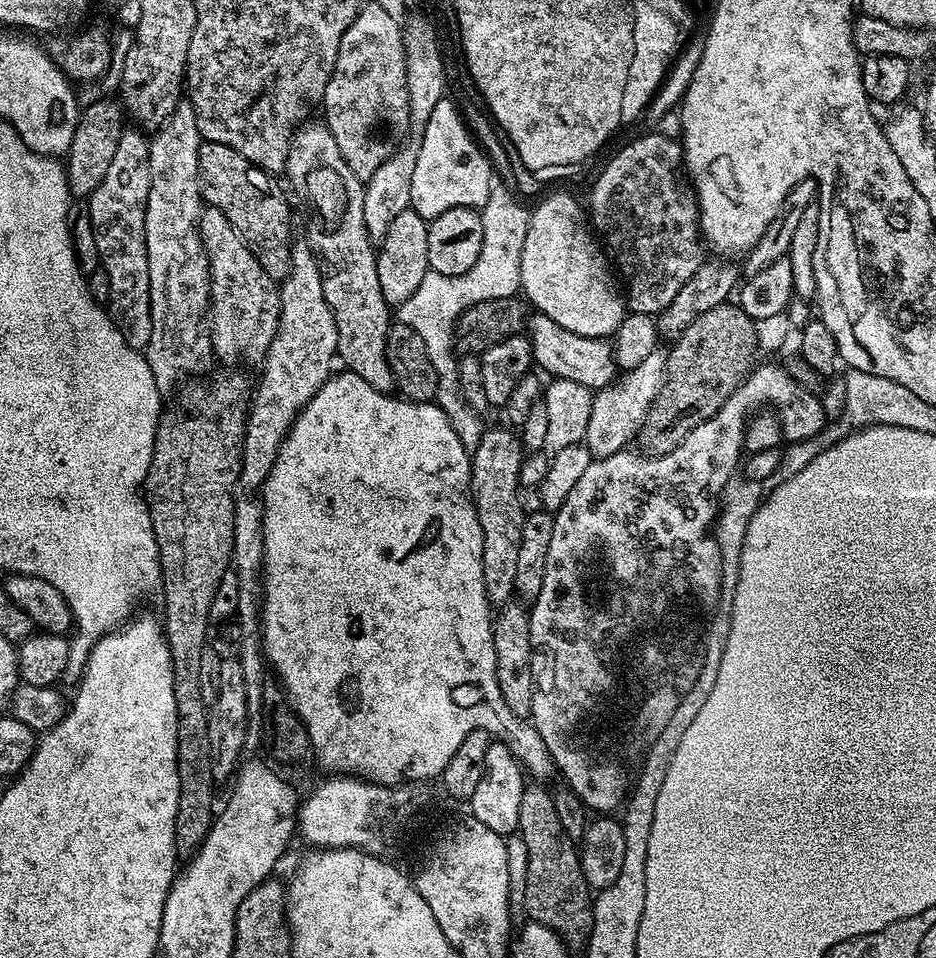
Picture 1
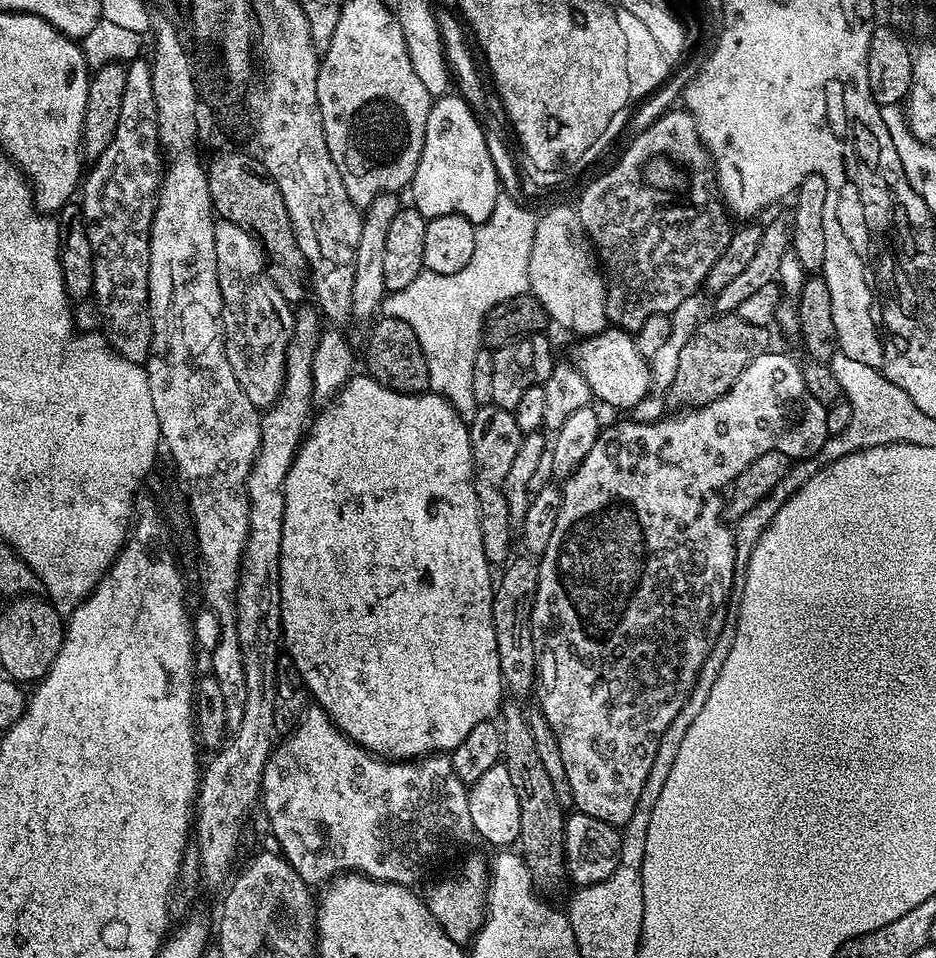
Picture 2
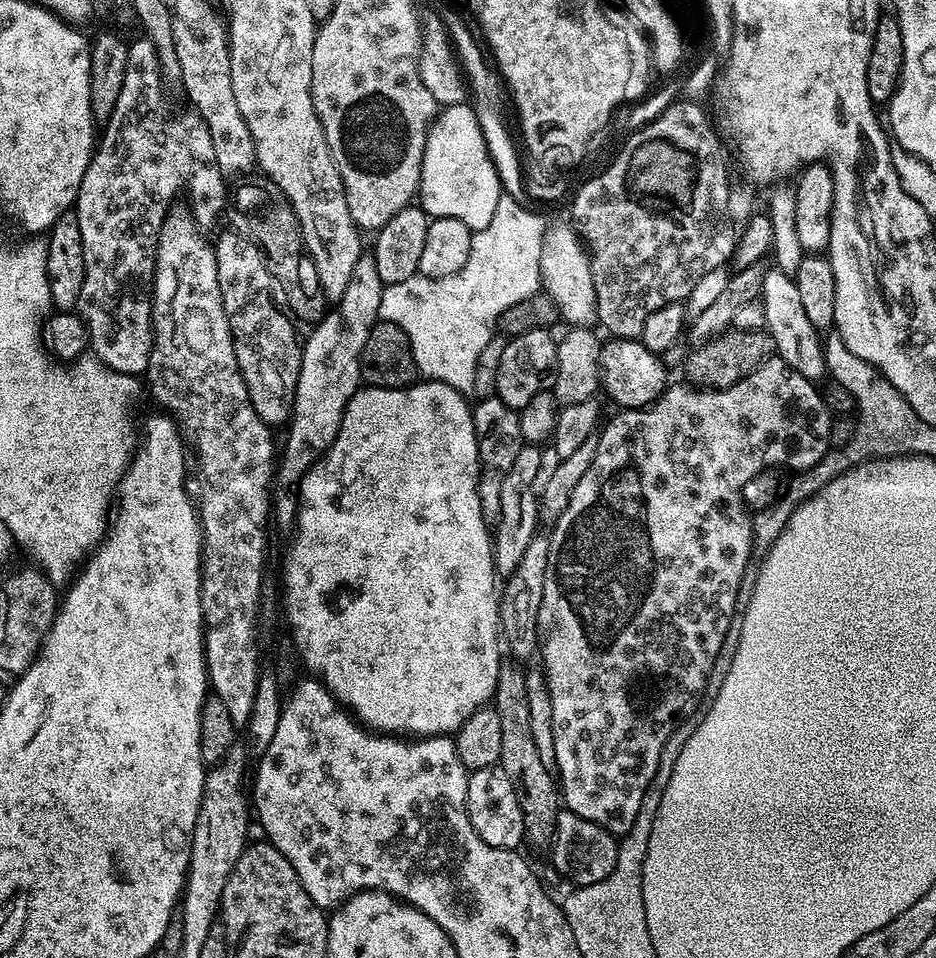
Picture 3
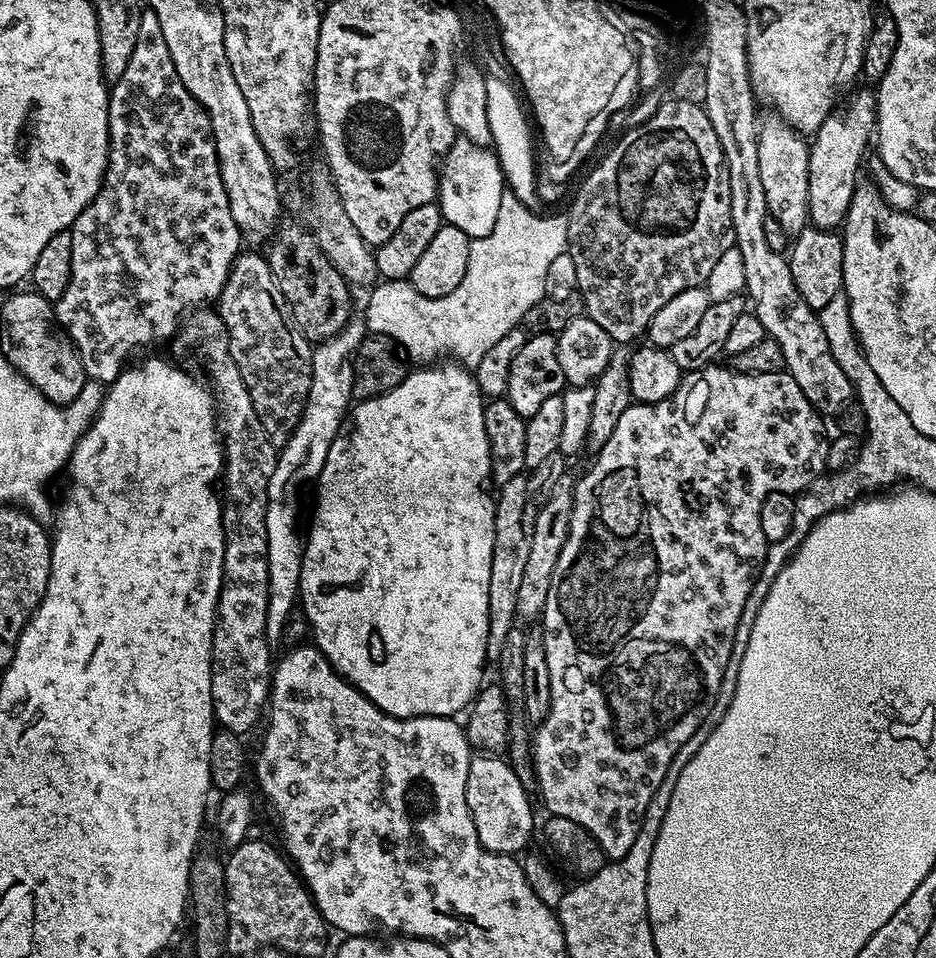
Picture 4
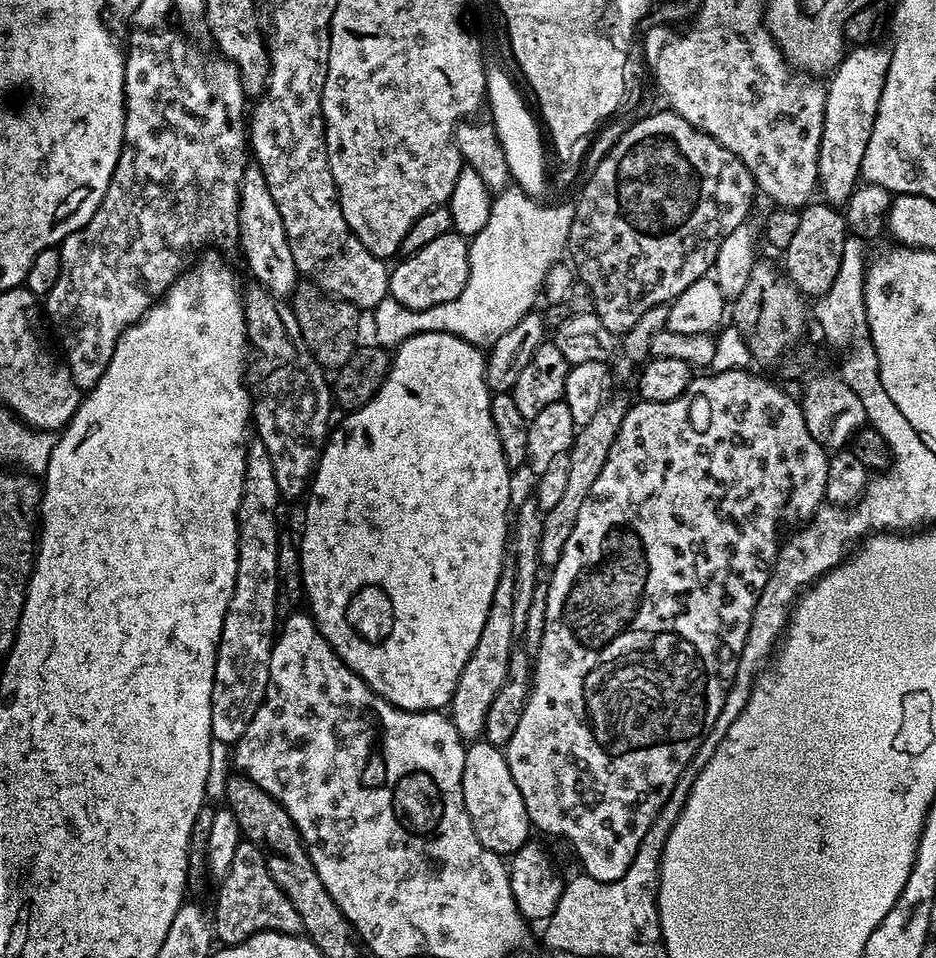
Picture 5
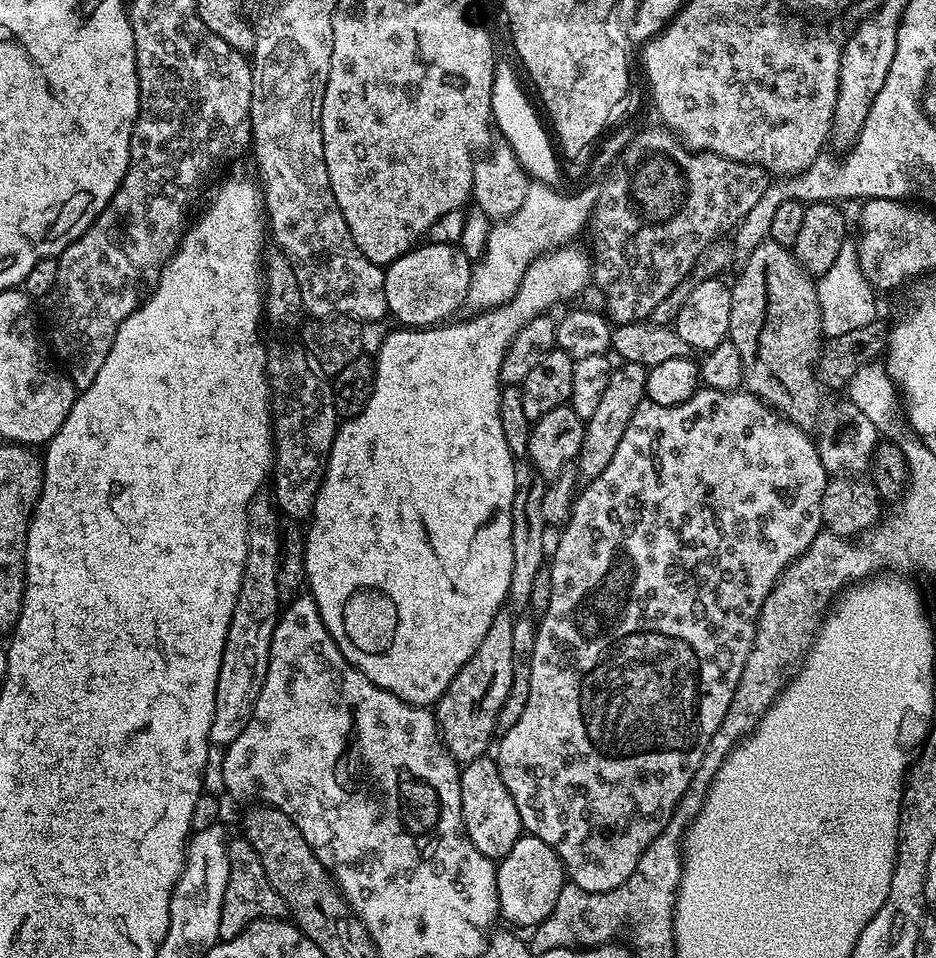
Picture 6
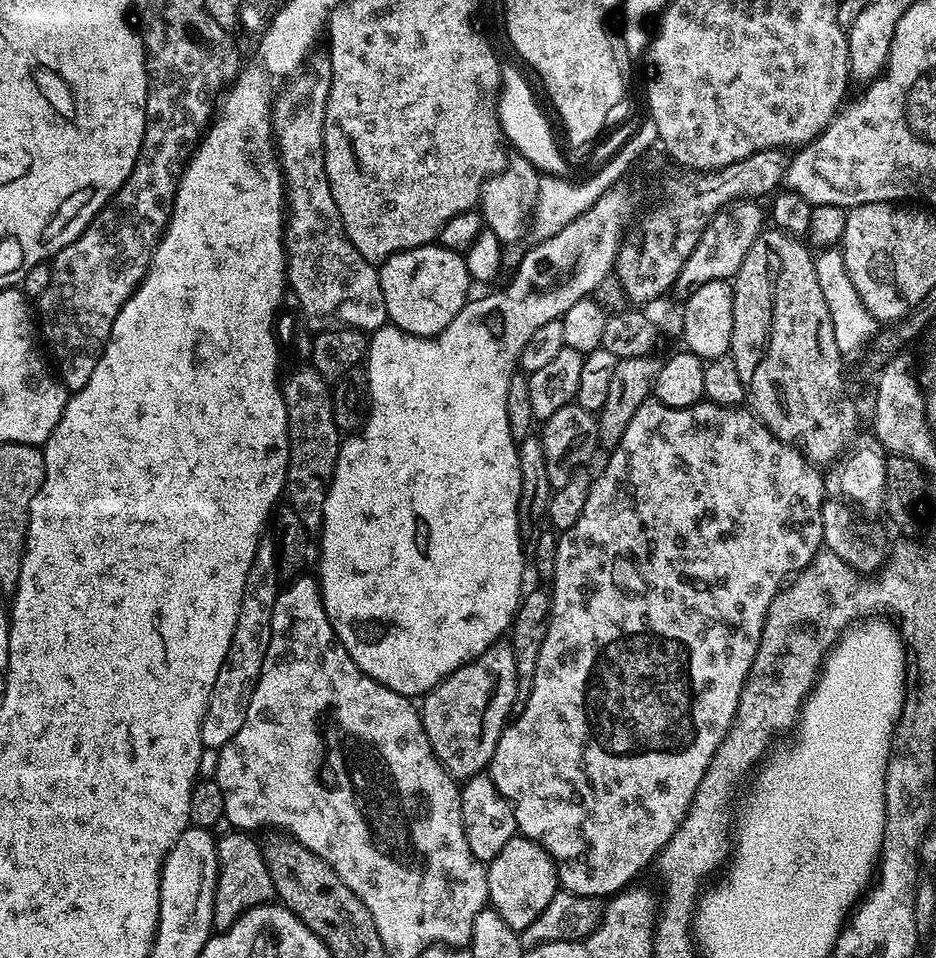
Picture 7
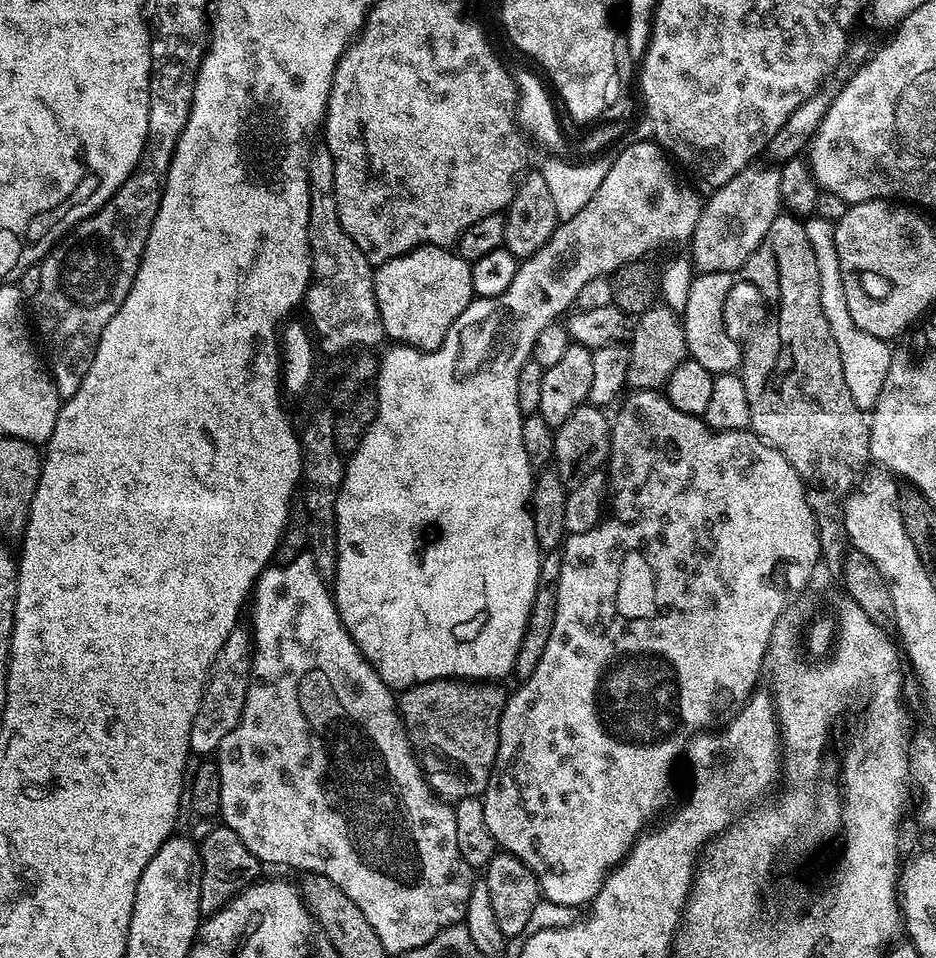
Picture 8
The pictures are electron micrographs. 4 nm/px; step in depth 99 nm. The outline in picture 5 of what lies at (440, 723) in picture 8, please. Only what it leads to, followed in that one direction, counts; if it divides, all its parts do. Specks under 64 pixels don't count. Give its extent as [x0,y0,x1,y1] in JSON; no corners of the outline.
[450,570,517,742]

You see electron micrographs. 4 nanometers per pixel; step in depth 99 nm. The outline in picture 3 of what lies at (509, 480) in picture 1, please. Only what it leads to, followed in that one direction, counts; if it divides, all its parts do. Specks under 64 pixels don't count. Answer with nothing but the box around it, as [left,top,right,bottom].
[472,396,525,525]

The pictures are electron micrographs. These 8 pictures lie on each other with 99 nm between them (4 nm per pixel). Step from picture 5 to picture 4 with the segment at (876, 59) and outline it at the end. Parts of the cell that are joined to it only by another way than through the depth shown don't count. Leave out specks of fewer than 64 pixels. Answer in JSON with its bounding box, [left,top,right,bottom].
[808,91,876,232]

